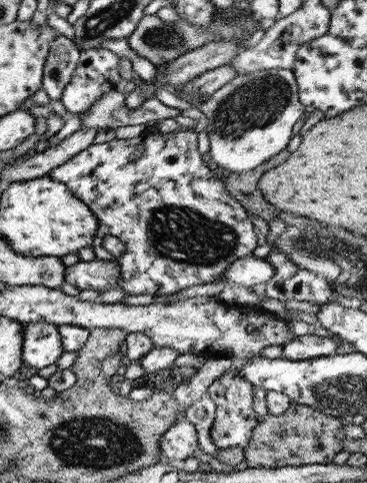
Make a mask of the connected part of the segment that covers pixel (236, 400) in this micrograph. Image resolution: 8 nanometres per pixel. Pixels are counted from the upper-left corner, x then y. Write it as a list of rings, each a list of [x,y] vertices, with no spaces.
[[[232,367],[213,381],[206,394],[211,404],[216,405],[216,416],[210,428],[210,437],[214,445],[220,449],[232,446],[242,446],[245,449],[252,438],[252,430],[259,425],[260,420],[252,408],[252,384],[238,376],[236,367]]]

